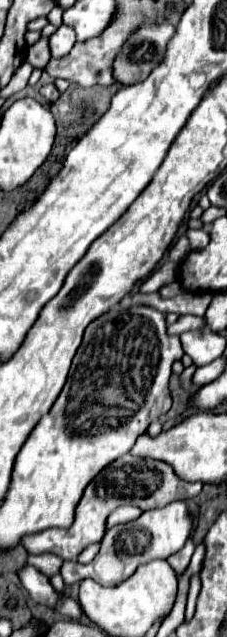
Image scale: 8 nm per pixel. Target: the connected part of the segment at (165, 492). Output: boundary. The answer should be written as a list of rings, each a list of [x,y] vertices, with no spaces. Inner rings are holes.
[[[122,456],[118,460],[114,460],[114,464],[110,464],[108,468],[104,468],[84,490],[76,510],[74,510],[74,524],[70,528],[48,528],[36,534],[26,534],[22,536],[20,544],[32,552],[32,554],[40,554],[40,552],[52,552],[56,556],[60,556],[62,560],[76,560],[76,556],[94,542],[100,542],[104,532],[106,532],[106,518],[110,516],[112,510],[116,510],[118,506],[124,504],[132,504],[138,506],[142,510],[150,510],[150,508],[162,508],[164,504],[172,502],[172,500],[188,500],[194,498],[202,492],[202,482],[184,482],[178,480],[174,476],[174,472],[170,472],[168,464],[162,462],[154,462],[154,460],[142,460],[136,456]]]

